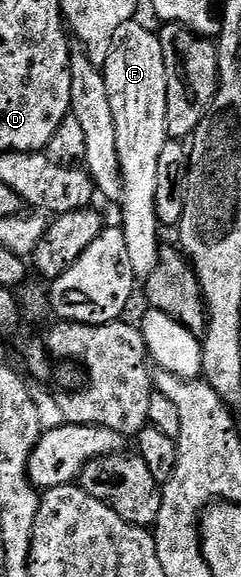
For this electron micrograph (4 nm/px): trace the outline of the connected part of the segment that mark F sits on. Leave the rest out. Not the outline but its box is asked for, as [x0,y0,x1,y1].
[104,21,168,281]

